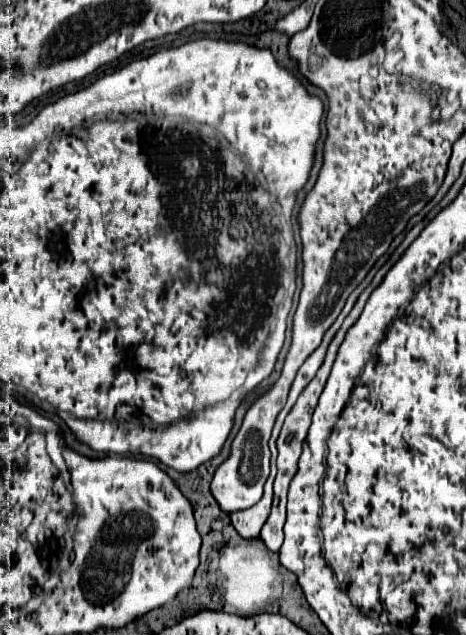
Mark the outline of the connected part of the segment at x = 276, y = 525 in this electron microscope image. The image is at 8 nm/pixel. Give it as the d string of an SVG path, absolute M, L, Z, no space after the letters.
M339 329L339 331L337 331L335 339L333 339L333 341L331 341L331 345L329 345L329 351L327 351L325 363L321 365L321 369L319 369L317 377L309 383L309 387L305 387L305 391L301 393L301 397L297 399L295 407L291 409L291 413L287 415L287 419L285 419L285 423L283 423L281 435L279 435L279 439L277 439L277 449L279 449L277 469L279 469L279 471L277 471L277 477L275 477L275 497L273 497L271 515L269 515L269 519L267 519L267 525L263 527L263 533L265 533L265 531L267 531L267 533L279 533L279 531L281 531L281 527L283 527L283 521L285 521L285 501L287 501L287 489L289 489L291 479L293 479L293 477L295 477L295 473L297 473L297 461L299 461L299 455L301 455L301 443L303 443L303 441L305 441L305 437L307 437L307 431L309 431L309 425L311 425L311 415L313 415L313 411L315 411L315 407L317 407L317 401L319 401L319 395L321 395L321 391L323 391L325 383L327 383L327 377L329 377L331 365L333 365L333 361L335 361L335 355L337 355L337 351L339 351L341 343L343 343L345 333L347 333L347 331L343 331L343 329Z

